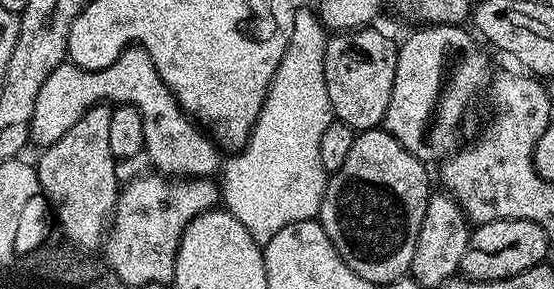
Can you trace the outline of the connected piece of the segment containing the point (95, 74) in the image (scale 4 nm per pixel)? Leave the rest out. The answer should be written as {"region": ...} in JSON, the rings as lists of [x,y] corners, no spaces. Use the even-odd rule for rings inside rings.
{"region":[[[132,45],[132,50],[127,50],[112,66],[104,70],[92,68],[86,70],[74,66],[70,60],[65,60],[53,72],[49,72],[45,84],[41,84],[41,92],[37,92],[37,104],[33,104],[33,118],[29,124],[30,141],[36,142],[39,148],[46,148],[61,140],[66,132],[84,116],[87,110],[94,108],[99,103],[122,104],[136,106],[143,121],[143,145],[146,157],[151,157],[151,162],[160,174],[176,177],[210,177],[218,171],[221,164],[220,151],[216,143],[180,108],[179,102],[169,92],[165,80],[157,72],[153,60],[142,46]]]}

